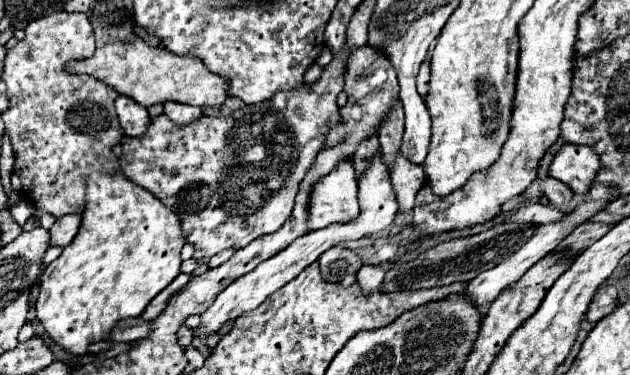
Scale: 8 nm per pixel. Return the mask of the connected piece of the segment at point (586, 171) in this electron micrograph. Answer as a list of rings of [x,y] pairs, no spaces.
[[[565,144],[549,166],[549,176],[565,182],[575,194],[583,196],[589,192],[601,162],[589,146]]]

